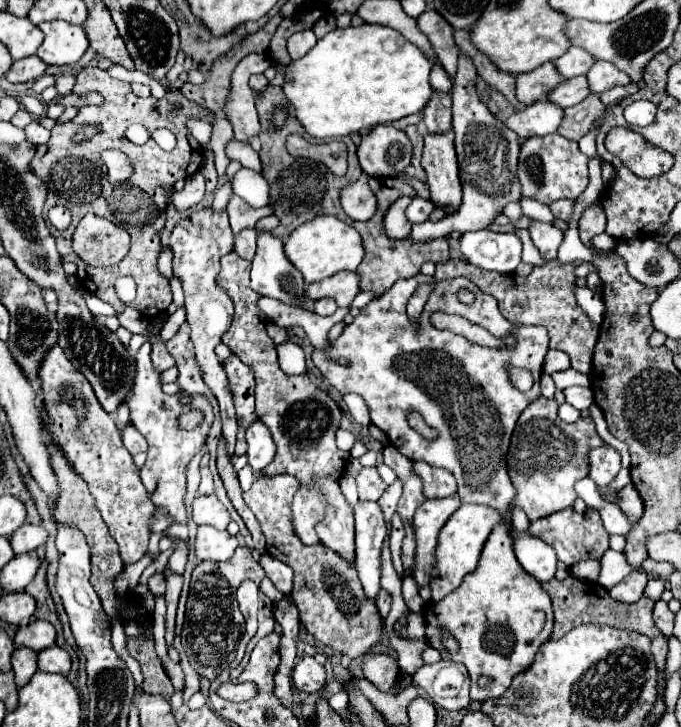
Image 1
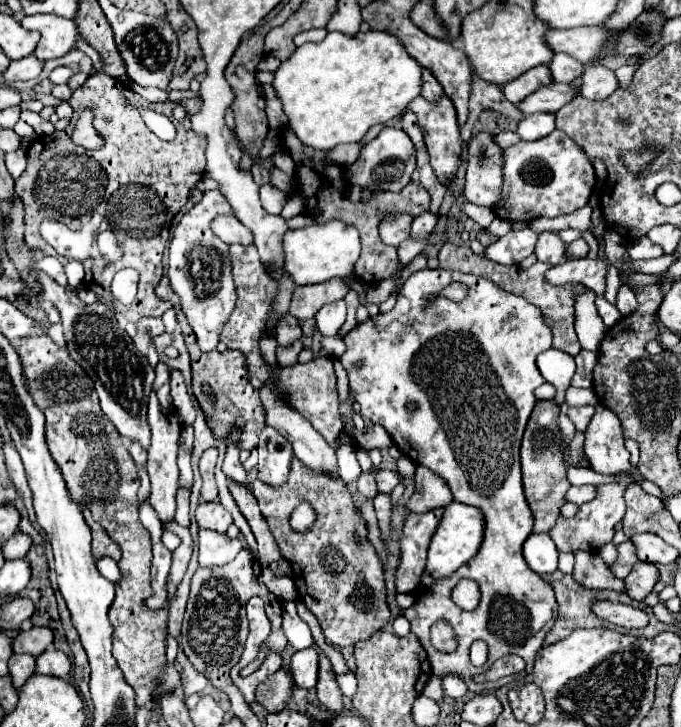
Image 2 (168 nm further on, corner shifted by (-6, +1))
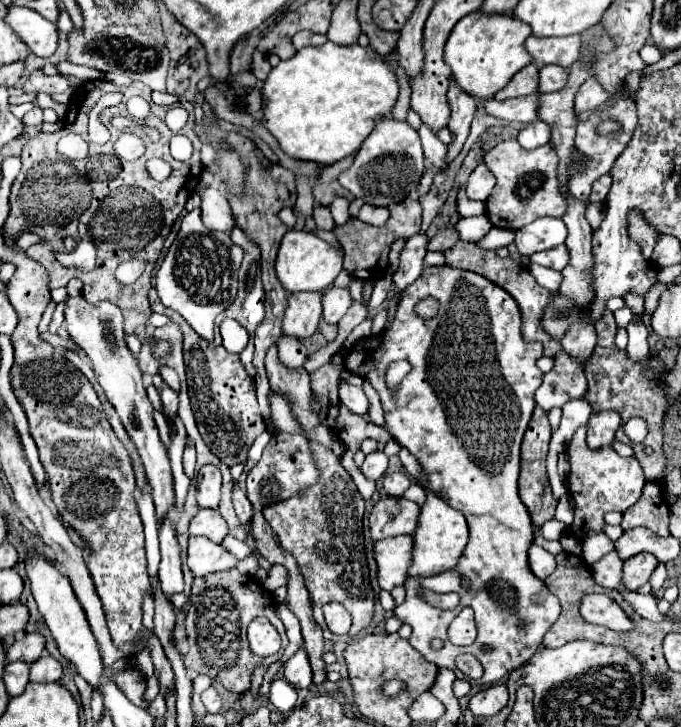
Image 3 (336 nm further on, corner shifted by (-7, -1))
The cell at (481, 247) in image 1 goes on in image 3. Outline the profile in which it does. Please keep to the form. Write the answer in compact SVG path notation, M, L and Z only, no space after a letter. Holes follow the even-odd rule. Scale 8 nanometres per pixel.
M537 218L515 234L515 246L523 256L565 244L565 224L561 218Z

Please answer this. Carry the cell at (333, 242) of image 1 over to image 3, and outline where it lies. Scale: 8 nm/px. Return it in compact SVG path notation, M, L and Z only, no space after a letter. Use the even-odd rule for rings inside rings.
M289 230L283 236L277 252L277 260L275 260L275 272L279 282L289 294L325 290L335 282L341 270L343 270L343 252L337 252L325 240L317 238L317 234L307 230Z

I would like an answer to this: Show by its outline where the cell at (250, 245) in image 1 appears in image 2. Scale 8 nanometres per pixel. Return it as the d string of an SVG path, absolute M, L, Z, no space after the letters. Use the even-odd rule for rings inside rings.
M218 216L212 222L212 232L226 244L252 244L252 232L236 216Z

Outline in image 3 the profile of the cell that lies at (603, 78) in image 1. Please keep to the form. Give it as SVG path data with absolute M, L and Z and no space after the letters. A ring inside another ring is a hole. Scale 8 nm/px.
M589 78L587 82L583 82L583 86L579 86L575 94L575 112L581 114L585 110L595 110L605 102L607 102L607 92L595 78Z

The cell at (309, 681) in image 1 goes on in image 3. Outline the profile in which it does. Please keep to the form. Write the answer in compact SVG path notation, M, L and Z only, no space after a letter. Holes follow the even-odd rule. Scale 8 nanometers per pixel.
M299 650L285 666L285 680L295 686L297 690L301 688L309 688L311 686L311 666L307 660L307 654L303 650Z

